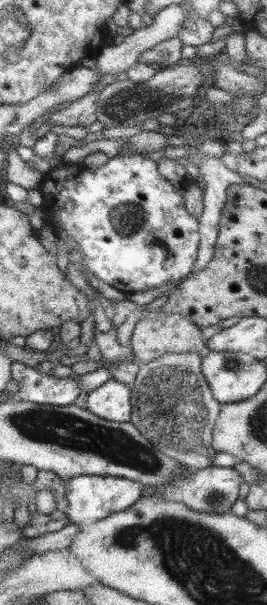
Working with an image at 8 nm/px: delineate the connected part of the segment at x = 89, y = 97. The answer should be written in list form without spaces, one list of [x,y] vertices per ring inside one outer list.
[[[89,92],[78,101],[67,107],[53,111],[48,115],[48,121],[54,125],[67,127],[89,127],[97,121],[96,109],[100,92]]]

